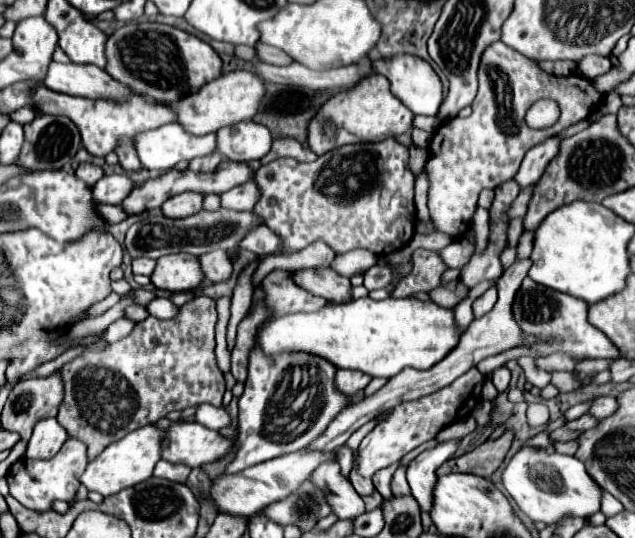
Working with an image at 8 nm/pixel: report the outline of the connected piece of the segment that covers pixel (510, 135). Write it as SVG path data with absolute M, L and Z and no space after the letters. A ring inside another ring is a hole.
M494 42L484 50L478 68L478 80L480 88L472 102L472 114L468 118L444 122L430 140L430 158L426 166L432 182L428 192L430 220L436 232L448 234L452 240L464 236L470 230L478 194L484 188L498 188L506 180L512 180L524 154L532 146L588 118L604 98L604 94L594 88L594 80L588 80L580 74L554 76L542 70L536 60L522 56L504 42ZM540 98L554 100L562 114L554 126L534 130L526 124L524 116L528 108Z

